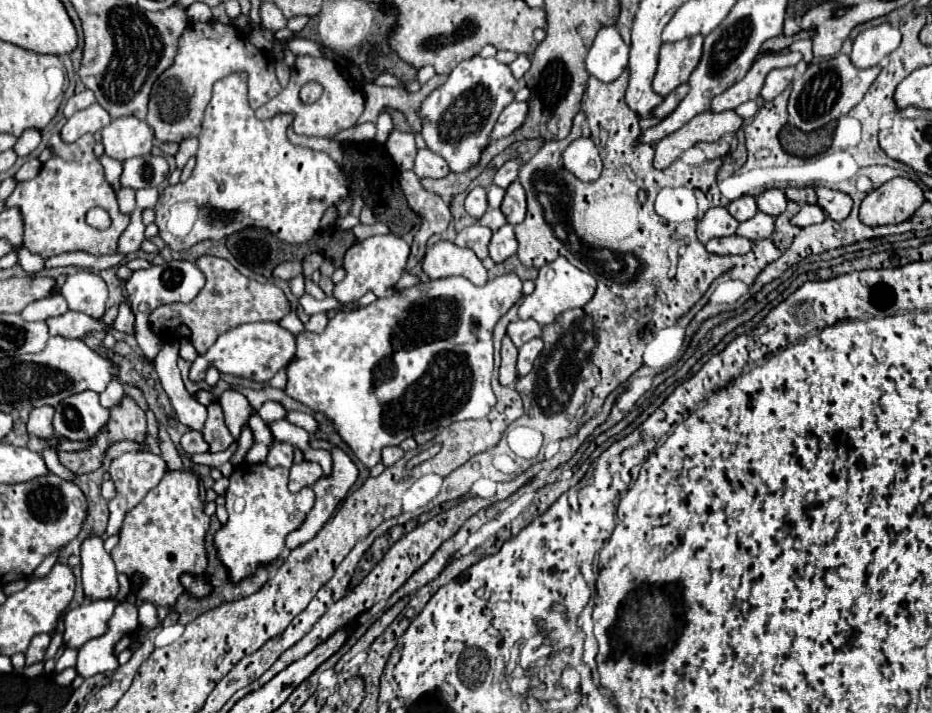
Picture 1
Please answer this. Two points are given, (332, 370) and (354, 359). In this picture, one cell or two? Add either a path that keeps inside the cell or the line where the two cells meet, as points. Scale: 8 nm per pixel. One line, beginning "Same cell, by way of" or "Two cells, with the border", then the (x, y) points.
Same cell, by way of (344, 367)

